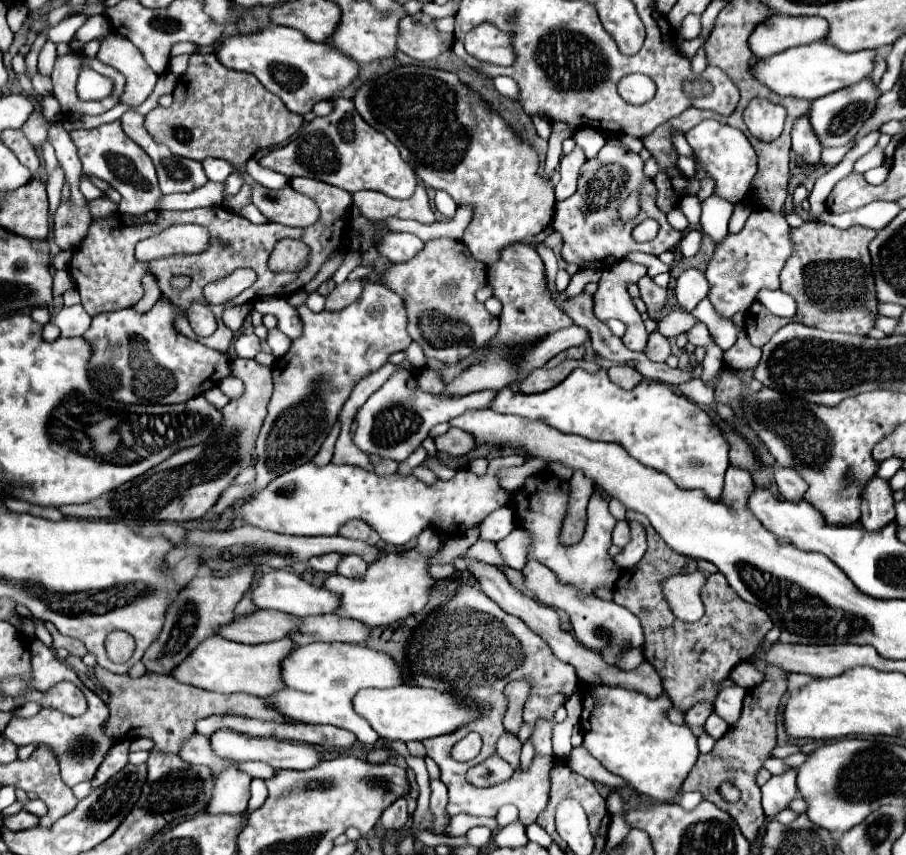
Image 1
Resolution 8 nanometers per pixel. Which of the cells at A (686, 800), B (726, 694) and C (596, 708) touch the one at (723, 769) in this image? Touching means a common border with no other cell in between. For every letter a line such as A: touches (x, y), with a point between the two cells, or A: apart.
A: touches (695, 791)
B: touches (741, 709)
C: touches (689, 772)

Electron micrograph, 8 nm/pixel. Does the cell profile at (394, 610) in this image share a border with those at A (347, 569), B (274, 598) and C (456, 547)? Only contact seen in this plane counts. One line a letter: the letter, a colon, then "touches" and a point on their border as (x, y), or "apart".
A: touches (354, 578)
B: touches (336, 593)
C: touches (436, 552)

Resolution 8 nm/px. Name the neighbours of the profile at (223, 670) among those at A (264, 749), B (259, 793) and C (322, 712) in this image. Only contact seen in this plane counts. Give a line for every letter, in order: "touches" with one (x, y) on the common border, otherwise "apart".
A: apart
B: apart
C: touches (281, 675)

